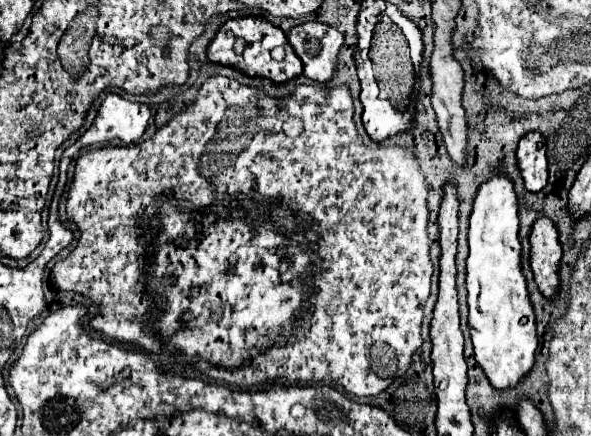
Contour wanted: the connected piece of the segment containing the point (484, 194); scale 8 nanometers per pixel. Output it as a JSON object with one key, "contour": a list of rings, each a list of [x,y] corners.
{"contour":[[[497,167],[475,193],[467,235],[469,331],[475,347],[475,359],[495,389],[517,385],[521,377],[531,371],[537,349],[535,313],[521,273],[521,245],[517,233],[519,217],[513,181],[501,167]]]}

